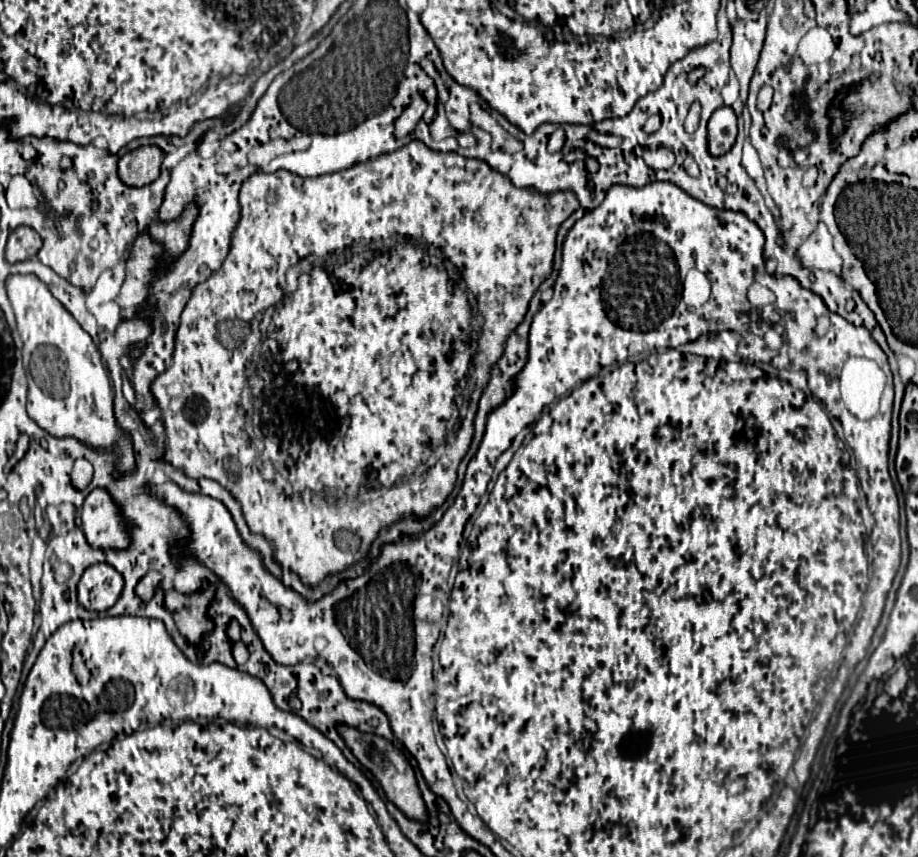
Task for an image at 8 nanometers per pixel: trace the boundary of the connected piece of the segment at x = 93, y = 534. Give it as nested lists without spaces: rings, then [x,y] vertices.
[[[93,489],[81,507],[81,529],[93,549],[127,549],[131,527],[107,489]]]

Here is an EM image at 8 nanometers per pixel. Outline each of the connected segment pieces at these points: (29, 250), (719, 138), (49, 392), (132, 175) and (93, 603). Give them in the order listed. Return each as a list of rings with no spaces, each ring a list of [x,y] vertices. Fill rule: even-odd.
[[[17,227],[7,239],[5,259],[9,263],[27,261],[27,259],[35,257],[41,247],[43,247],[43,241],[41,241],[41,237],[39,237],[39,233],[35,229],[31,229],[31,227]]]
[[[721,107],[717,109],[711,119],[709,119],[709,153],[713,157],[719,157],[723,153],[727,153],[737,137],[737,117],[733,113],[731,107]]]
[[[11,275],[5,281],[7,295],[17,317],[17,329],[23,339],[25,369],[29,379],[27,413],[39,427],[55,437],[77,437],[89,447],[111,447],[119,453],[115,475],[131,471],[135,465],[129,437],[117,427],[113,415],[111,381],[105,361],[87,331],[59,305],[47,285],[35,275]]]
[[[155,145],[135,149],[119,159],[119,179],[131,187],[149,185],[159,177],[163,157],[163,151]]]
[[[97,563],[85,569],[79,585],[79,603],[89,611],[107,611],[123,591],[123,577],[115,567]]]

